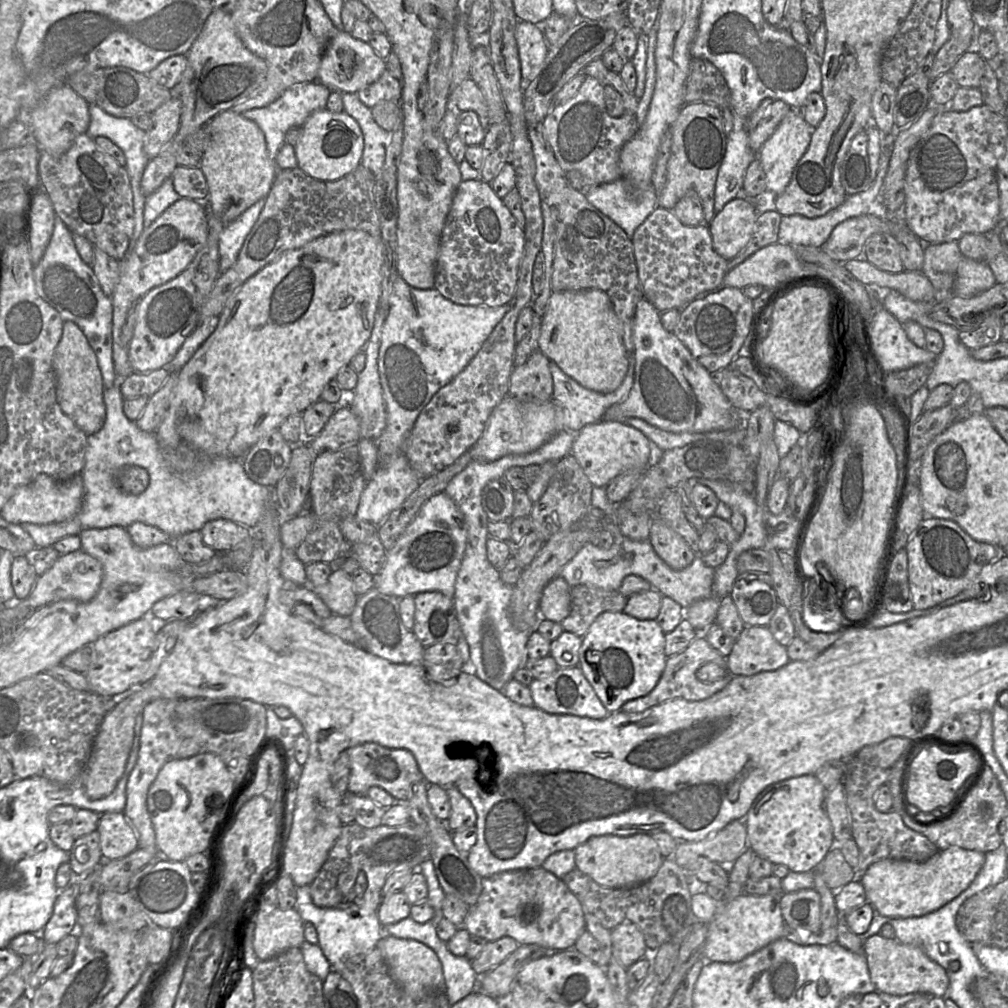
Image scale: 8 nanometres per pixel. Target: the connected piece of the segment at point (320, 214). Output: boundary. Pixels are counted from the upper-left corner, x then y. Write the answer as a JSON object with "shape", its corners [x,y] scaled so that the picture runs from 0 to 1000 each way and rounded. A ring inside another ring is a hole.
{"shape":[[[358,162],[333,180],[314,179],[297,166],[276,169],[262,206],[245,233],[234,260],[217,273],[203,297],[198,309],[198,319],[218,313],[226,297],[242,280],[284,249],[341,228],[357,228],[371,235],[378,234],[371,199],[372,182],[373,176]]]}

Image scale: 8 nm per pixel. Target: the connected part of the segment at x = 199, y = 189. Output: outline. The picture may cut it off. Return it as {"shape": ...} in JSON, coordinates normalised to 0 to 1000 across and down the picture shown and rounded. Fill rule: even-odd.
{"shape":[[[177,164],[171,173],[174,189],[179,196],[203,200],[206,195],[206,184],[198,166]]]}

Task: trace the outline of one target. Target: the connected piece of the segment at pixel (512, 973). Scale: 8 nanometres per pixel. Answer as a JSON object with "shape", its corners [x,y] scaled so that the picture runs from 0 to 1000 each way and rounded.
{"shape":[[[515,938],[498,955],[480,966],[472,966],[470,984],[480,985],[492,992],[504,992],[508,975],[516,962],[525,954],[550,943],[535,938]]]}

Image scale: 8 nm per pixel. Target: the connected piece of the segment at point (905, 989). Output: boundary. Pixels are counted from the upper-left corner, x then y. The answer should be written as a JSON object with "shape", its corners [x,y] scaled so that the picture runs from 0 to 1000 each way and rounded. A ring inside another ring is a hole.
{"shape":[[[870,927],[859,932],[856,939],[863,970],[870,984],[886,988],[923,986],[938,989],[941,978],[939,965],[913,939],[896,937],[890,932],[879,932]]]}

